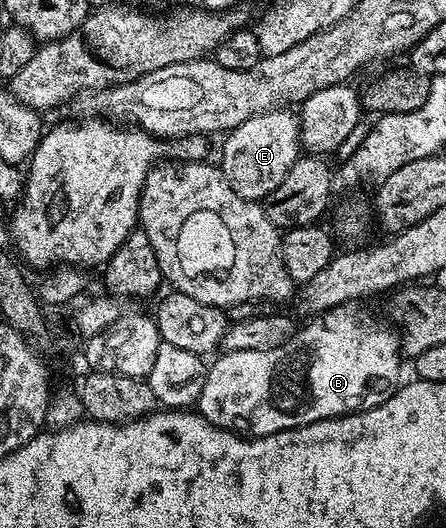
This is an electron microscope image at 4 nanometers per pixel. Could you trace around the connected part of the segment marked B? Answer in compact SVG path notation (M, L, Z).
M339 306L313 315L305 328L297 327L291 338L273 348L238 350L217 355L217 360L208 364L206 382L198 401L200 415L227 432L251 438L301 428L319 420L328 420L331 416L346 416L350 412L380 404L392 395L394 385L401 379L400 338L387 323L359 320L352 308L355 307Z

